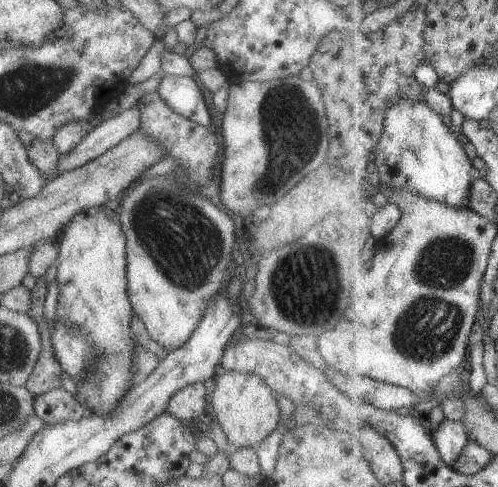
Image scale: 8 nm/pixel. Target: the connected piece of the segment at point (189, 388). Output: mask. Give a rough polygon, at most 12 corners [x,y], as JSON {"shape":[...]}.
{"shape":[[186,384],[171,396],[165,413],[195,426],[208,410],[208,384]]}

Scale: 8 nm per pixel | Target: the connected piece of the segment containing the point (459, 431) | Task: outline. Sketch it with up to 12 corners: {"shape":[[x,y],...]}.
{"shape":[[443,419],[432,432],[452,467],[470,441],[463,421]]}

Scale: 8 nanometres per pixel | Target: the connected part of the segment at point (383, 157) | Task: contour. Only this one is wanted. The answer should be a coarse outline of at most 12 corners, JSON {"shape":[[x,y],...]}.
{"shape":[[385,114],[372,187],[469,207],[473,164],[441,115]]}

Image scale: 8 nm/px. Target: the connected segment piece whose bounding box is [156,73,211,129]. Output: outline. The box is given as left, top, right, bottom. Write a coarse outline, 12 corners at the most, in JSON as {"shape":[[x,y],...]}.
{"shape":[[163,73],[156,92],[173,112],[210,129],[191,77]]}

